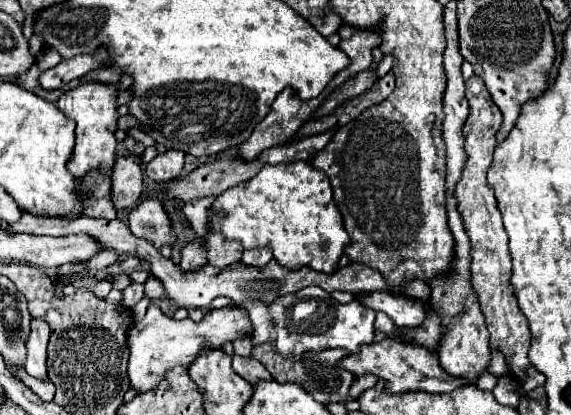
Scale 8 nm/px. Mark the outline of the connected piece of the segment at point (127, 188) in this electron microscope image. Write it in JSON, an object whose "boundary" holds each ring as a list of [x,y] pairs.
{"boundary":[[[128,156],[128,158],[118,158],[112,170],[112,190],[110,198],[114,208],[126,210],[136,204],[142,192],[142,164],[138,158]]]}

